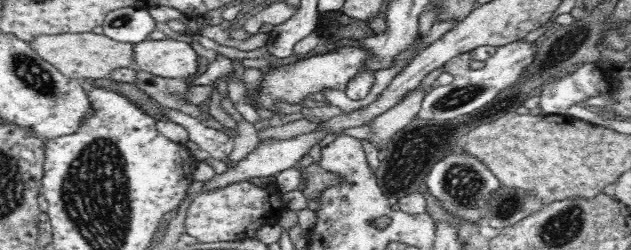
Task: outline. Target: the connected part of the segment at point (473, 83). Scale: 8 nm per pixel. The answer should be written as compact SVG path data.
M521 39L496 47L496 52L485 61L484 66L476 70L470 69L465 56L455 59L445 66L445 71L452 74L454 80L448 85L437 84L429 93L426 93L416 117L444 121L473 113L485 104L491 103L502 91L520 80L527 66L531 65L537 46L538 42L526 42Z

